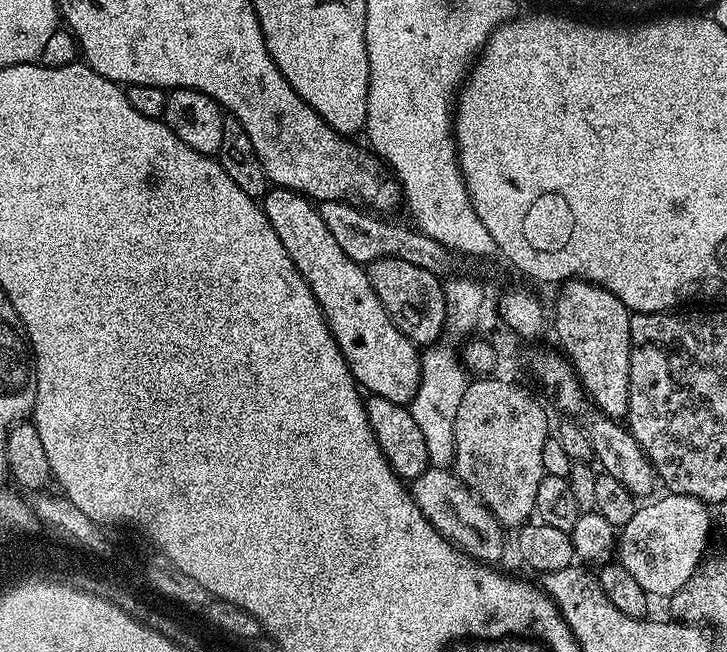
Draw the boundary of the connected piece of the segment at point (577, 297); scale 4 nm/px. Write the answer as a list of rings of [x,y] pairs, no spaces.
[[[566,280],[556,296],[556,340],[599,415],[623,421],[630,406],[630,313],[616,295],[588,280]]]

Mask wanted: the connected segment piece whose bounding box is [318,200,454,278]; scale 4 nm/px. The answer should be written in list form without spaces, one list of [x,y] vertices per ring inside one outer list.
[[[346,200],[319,201],[318,210],[322,214],[324,228],[330,230],[332,237],[338,241],[340,252],[346,254],[346,258],[353,260],[358,266],[367,266],[382,258],[402,258],[402,262],[410,262],[413,266],[422,266],[422,270],[430,270],[430,274],[441,278],[447,277],[447,272],[452,268],[453,253],[449,249],[443,248],[438,242],[434,242],[434,238],[422,234],[420,229],[415,226],[409,226],[407,223],[405,223],[406,225],[391,224],[388,218],[381,218]]]

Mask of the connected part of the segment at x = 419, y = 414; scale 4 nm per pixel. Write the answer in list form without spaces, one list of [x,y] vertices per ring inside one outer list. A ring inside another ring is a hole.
[[[428,346],[420,357],[420,381],[418,394],[412,397],[411,409],[414,422],[422,430],[426,441],[428,462],[433,468],[452,468],[454,458],[454,418],[458,418],[458,406],[462,394],[466,394],[470,383],[470,373],[464,367],[458,352],[452,348]]]

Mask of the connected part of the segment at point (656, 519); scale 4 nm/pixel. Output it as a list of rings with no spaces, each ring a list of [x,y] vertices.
[[[664,494],[660,500],[649,501],[648,505],[639,505],[628,524],[619,529],[617,537],[616,556],[618,562],[629,571],[649,596],[664,596],[670,598],[682,588],[696,572],[697,566],[703,560],[710,532],[709,507],[690,495]]]

